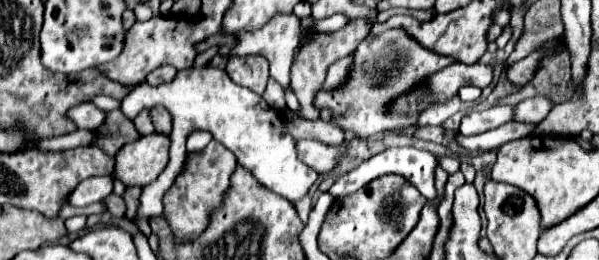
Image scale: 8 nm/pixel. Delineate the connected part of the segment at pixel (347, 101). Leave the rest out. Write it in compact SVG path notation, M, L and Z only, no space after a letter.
M389 30L381 38L363 40L353 54L355 54L355 70L351 70L351 86L347 86L347 90L335 90L335 94L317 94L313 106L319 112L329 110L335 116L333 122L341 130L353 132L355 138L359 140L379 136L381 132L391 128L415 124L419 114L403 118L387 114L387 98L403 94L403 90L407 90L407 86L415 86L419 78L453 64L451 58L437 56L431 54L429 50L423 50L421 46L415 46L415 42L411 42L411 38L403 34L403 30Z

